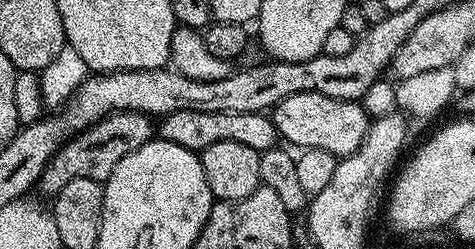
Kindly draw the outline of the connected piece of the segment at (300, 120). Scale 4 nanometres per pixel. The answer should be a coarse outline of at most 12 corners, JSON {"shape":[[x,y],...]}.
{"shape":[[290,94],[270,115],[296,150],[360,149],[370,116],[355,100]]}

